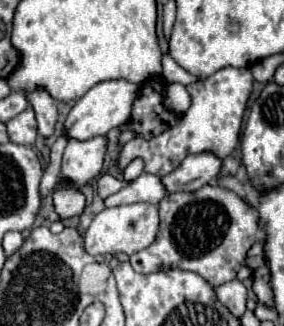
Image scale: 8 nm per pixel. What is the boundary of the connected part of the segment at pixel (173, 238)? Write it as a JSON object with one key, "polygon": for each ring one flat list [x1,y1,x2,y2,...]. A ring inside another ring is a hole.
{"polygon":[[207,184,195,192,167,194,159,202,159,216,161,224,155,242,131,256,135,272,149,274,165,268,179,268,197,272,211,286,219,286,237,276,249,248,257,242,257,212,235,192,221,186]]}

